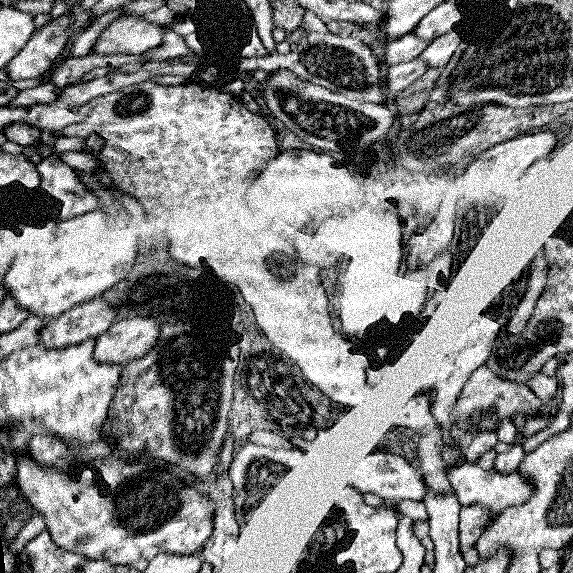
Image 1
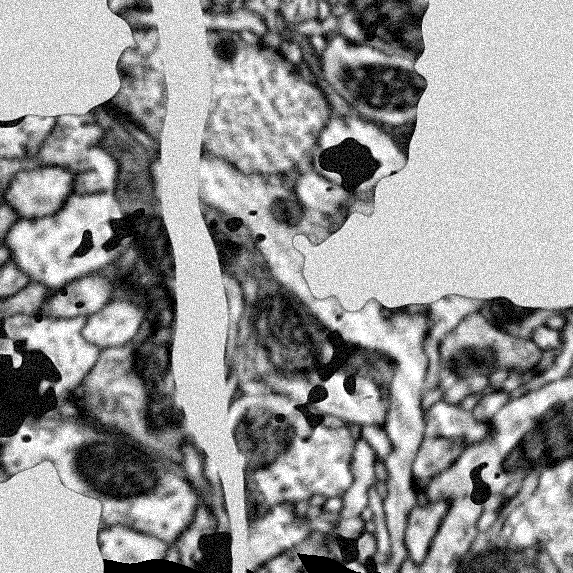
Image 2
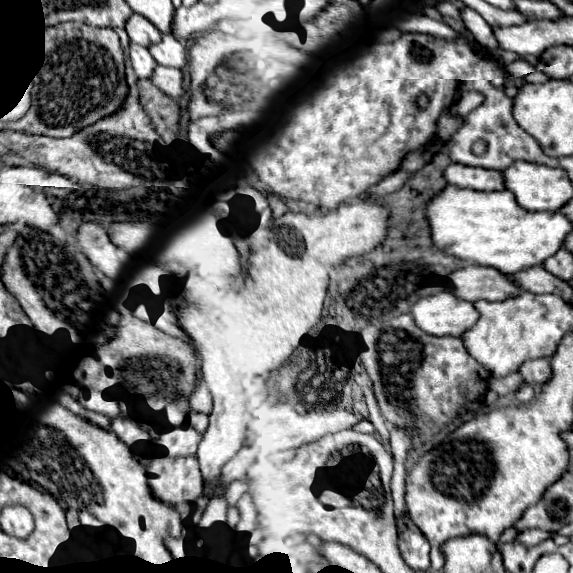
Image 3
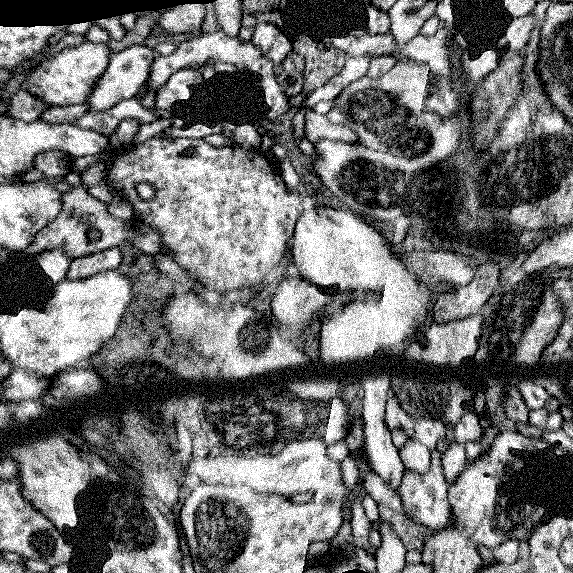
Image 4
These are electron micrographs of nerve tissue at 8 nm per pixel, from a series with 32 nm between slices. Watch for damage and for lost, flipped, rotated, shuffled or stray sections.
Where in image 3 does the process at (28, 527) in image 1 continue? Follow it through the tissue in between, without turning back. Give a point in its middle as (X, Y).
(571, 439)

